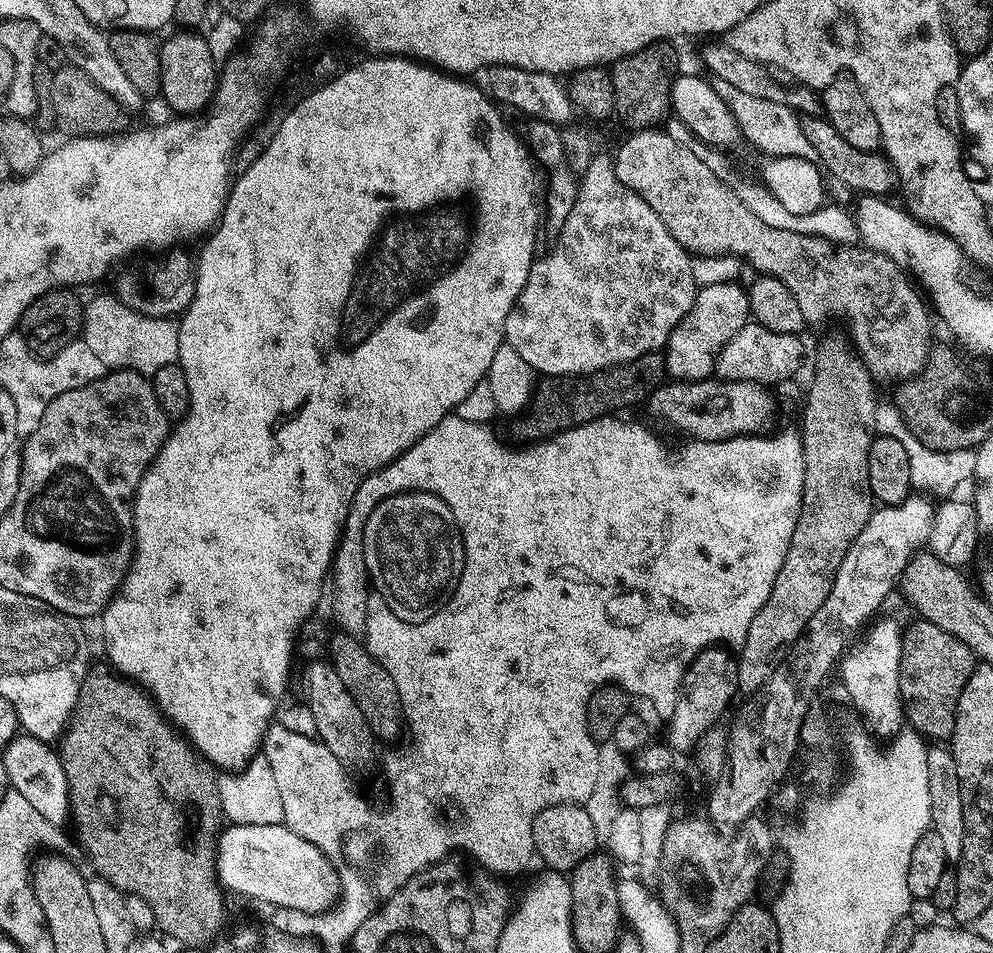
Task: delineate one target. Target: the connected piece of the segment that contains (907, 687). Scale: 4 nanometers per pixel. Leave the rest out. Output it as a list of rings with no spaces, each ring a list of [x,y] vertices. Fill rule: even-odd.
[[[916,618],[909,628],[903,629],[900,655],[900,695],[906,705],[907,723],[926,738],[951,737],[958,698],[962,698],[962,690],[977,667],[976,657],[954,634],[934,626],[934,622]]]

